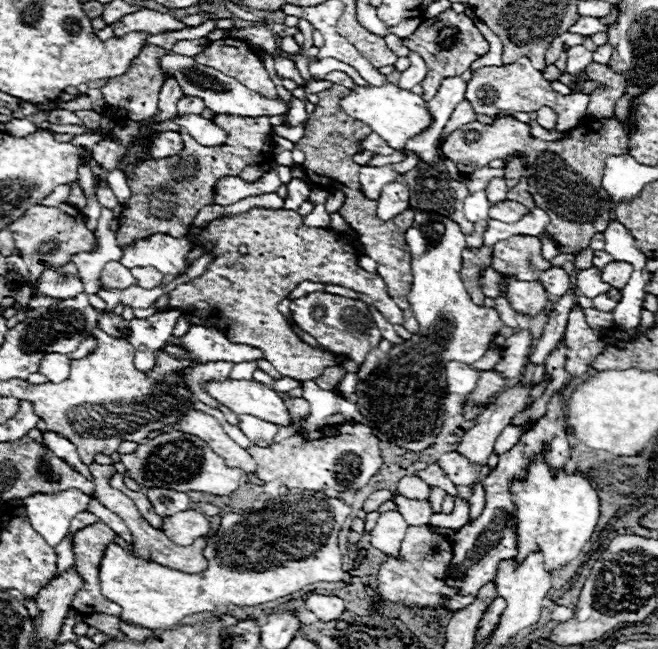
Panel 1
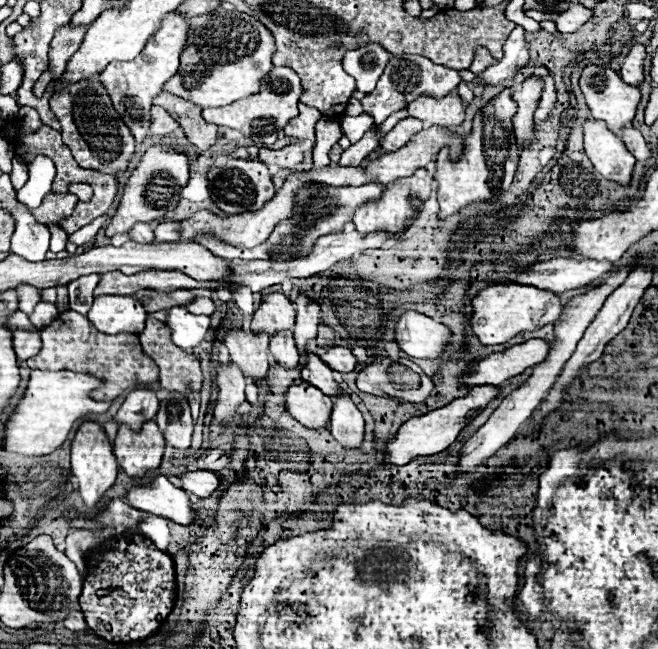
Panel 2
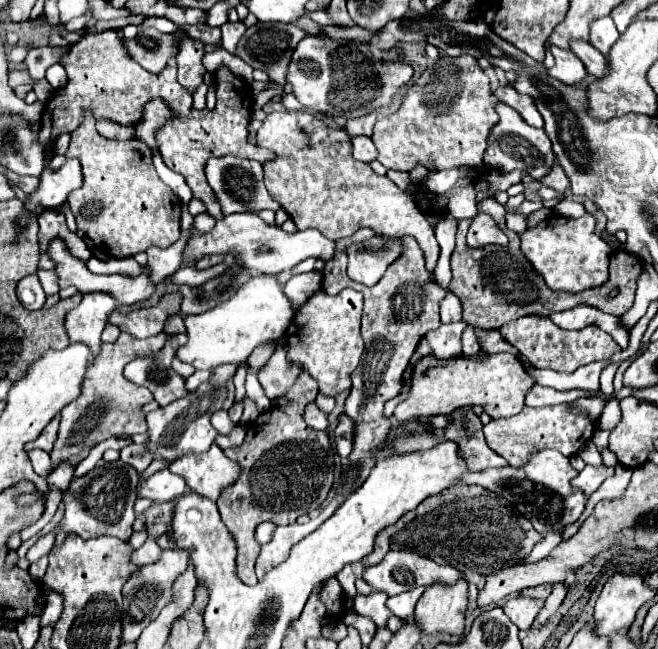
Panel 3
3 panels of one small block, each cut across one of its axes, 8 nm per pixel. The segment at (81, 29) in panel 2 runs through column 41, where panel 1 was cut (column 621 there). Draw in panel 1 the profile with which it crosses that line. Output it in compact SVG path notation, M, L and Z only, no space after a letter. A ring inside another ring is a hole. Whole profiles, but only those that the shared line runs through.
M592 62L586 68L586 76L588 76L588 80L594 80L596 84L600 84L590 96L590 106L588 106L586 116L594 118L594 120L612 118L616 100L626 92L624 78L620 74L612 72L610 66L596 64L596 62Z

